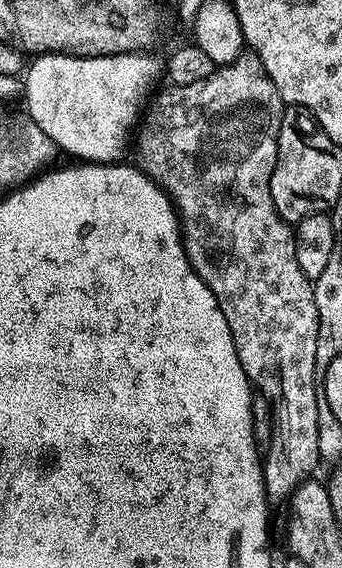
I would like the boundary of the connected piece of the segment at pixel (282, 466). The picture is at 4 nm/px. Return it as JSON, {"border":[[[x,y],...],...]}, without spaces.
{"border":[[[243,52],[233,62],[226,66],[217,66],[207,80],[199,80],[186,86],[170,85],[161,95],[148,103],[143,117],[135,130],[135,146],[137,142],[136,165],[150,178],[153,183],[168,196],[177,212],[177,221],[181,227],[181,243],[185,245],[185,255],[191,268],[211,288],[215,300],[219,300],[219,308],[223,308],[223,317],[227,319],[227,328],[231,328],[231,340],[235,340],[235,352],[239,352],[239,364],[243,364],[243,372],[247,372],[250,383],[258,391],[272,399],[273,435],[268,451],[263,454],[263,469],[265,471],[265,497],[270,503],[288,503],[304,482],[310,481],[317,462],[322,461],[321,445],[319,444],[319,404],[315,388],[315,348],[319,344],[319,312],[313,299],[313,282],[299,268],[299,260],[295,260],[294,227],[283,221],[275,208],[275,200],[271,198],[271,172],[277,163],[277,137],[281,127],[281,117],[285,115],[286,103],[281,101],[275,84],[265,71],[256,53]]]}

